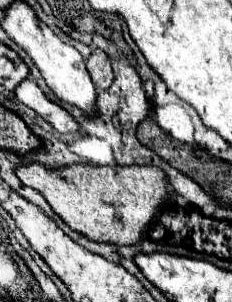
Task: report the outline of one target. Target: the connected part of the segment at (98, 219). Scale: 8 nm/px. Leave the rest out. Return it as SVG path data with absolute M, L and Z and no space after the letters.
M21 165L17 177L23 185L39 191L51 209L75 231L91 241L111 245L137 245L143 241L155 217L173 205L167 175L149 165L101 167L101 165L69 165L63 169L45 169L43 165Z

